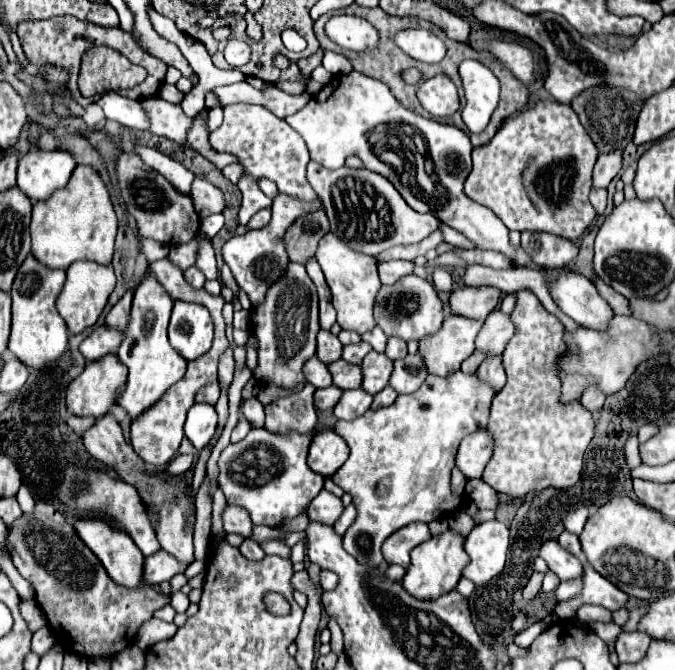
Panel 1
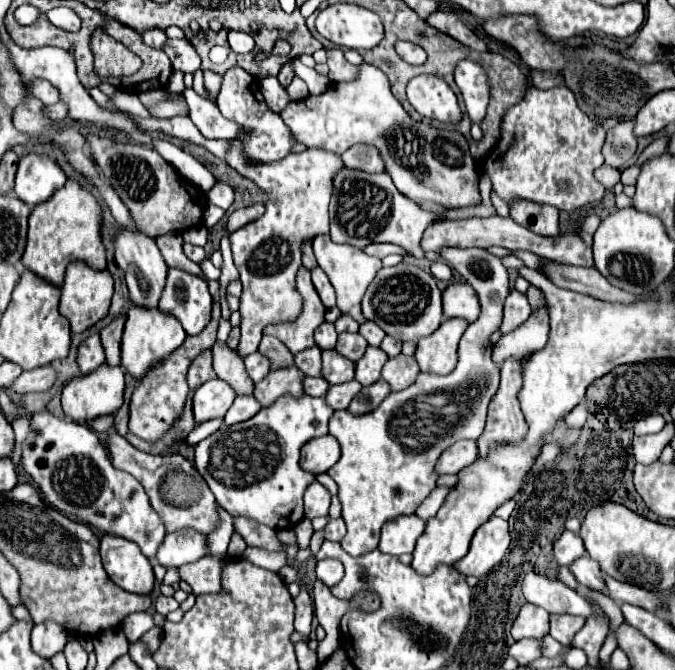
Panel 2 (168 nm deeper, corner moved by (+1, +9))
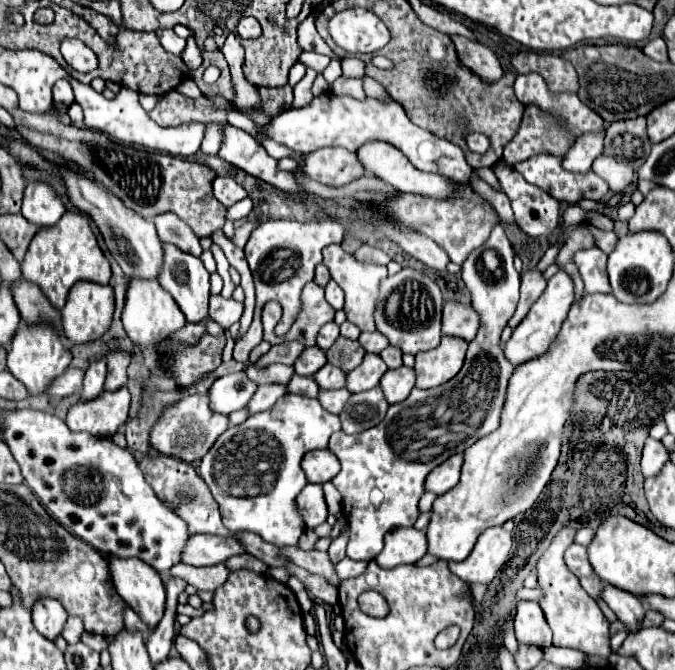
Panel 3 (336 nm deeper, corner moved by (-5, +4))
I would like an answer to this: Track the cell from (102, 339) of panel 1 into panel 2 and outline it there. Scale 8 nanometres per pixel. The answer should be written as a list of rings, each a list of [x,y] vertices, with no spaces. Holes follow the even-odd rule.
[[[90,335],[80,347],[78,347],[78,367],[82,375],[88,375],[96,371],[100,365],[104,365],[104,349],[100,343],[100,335]]]

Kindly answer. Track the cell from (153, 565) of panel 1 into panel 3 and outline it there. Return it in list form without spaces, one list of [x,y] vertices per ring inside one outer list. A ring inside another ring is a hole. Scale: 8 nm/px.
[[[194,534],[182,552],[182,562],[190,566],[214,566],[226,562],[234,554],[242,554],[244,548],[234,538],[222,538],[214,534]]]

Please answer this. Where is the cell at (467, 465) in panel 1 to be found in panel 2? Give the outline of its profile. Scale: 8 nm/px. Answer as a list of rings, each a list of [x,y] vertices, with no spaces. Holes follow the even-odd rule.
[[[458,441],[454,445],[450,445],[438,459],[436,465],[436,473],[438,475],[456,475],[458,471],[462,471],[464,467],[468,467],[470,463],[474,463],[474,459],[478,457],[478,447],[476,441]]]

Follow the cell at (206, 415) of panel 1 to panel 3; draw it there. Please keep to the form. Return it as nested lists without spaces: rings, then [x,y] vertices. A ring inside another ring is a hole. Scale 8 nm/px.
[[[234,372],[218,378],[210,388],[210,408],[216,414],[230,414],[248,404],[252,394],[256,392],[256,384],[248,380],[246,372]]]

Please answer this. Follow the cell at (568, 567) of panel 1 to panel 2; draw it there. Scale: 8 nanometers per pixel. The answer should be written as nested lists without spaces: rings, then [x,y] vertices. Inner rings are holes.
[[[584,555],[582,559],[574,561],[570,565],[570,571],[576,575],[578,583],[582,583],[584,587],[598,591],[598,593],[606,593],[606,583],[604,583],[604,575],[598,567],[596,561],[592,561],[588,555]]]

